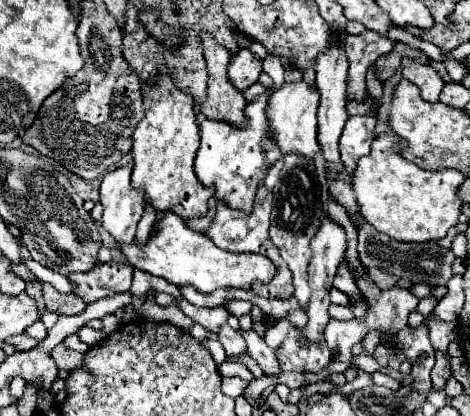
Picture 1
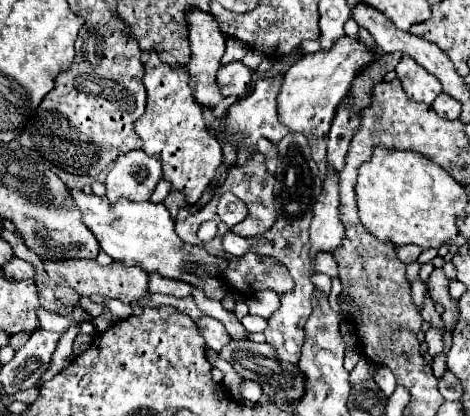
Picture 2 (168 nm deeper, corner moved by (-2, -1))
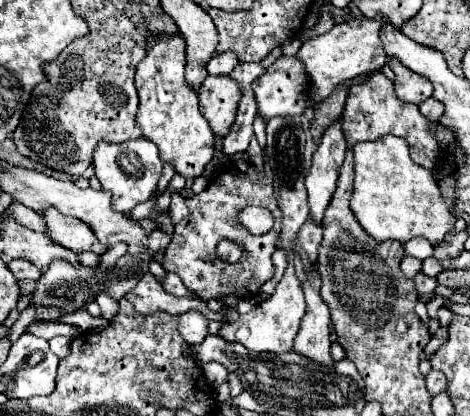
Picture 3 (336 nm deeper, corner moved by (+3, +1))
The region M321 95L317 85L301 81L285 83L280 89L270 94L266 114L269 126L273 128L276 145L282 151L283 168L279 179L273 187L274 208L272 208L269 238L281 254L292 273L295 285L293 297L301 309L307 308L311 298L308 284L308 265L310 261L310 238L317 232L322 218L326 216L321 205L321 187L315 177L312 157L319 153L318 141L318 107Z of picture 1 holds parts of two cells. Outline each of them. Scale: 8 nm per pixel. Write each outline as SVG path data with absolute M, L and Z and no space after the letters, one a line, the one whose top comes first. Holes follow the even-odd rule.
M301 81L285 83L270 94L266 114L269 126L273 128L276 145L284 153L297 153L312 158L320 151L318 141L318 107L321 95L317 85Z
M297 153L282 154L284 162L279 179L273 187L274 208L272 208L269 238L281 254L292 273L292 284L295 285L293 297L301 309L307 308L311 298L311 288L308 284L308 265L310 261L310 238L317 232L322 218L326 216L321 205L321 187L315 177L313 159Z

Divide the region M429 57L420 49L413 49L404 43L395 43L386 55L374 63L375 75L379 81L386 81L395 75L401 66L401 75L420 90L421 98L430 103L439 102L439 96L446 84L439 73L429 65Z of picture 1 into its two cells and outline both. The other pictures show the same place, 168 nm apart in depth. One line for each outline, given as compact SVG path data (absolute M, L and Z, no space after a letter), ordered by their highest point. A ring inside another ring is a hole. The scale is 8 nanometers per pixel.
M401 42L395 43L389 53L381 55L381 57L374 63L376 78L379 79L379 81L384 82L389 77L392 77L392 75L395 75L395 71L401 66L402 58L405 57L423 64L428 64L430 60L426 53L423 53L420 49L413 49Z
M405 57L401 61L401 75L419 88L424 101L439 102L439 96L446 83L431 65Z

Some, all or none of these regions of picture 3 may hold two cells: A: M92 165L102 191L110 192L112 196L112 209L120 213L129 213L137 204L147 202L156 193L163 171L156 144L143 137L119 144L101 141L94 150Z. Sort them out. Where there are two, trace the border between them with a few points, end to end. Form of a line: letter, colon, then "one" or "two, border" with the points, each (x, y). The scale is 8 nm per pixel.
A: one

